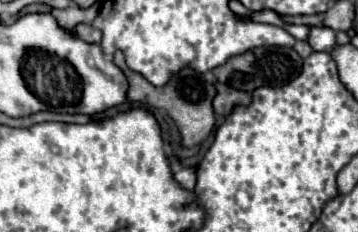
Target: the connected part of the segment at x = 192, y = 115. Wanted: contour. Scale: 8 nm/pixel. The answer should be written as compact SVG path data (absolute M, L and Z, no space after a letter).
M120 50L114 52L114 64L124 72L124 76L128 78L128 84L130 84L130 94L128 94L128 102L148 102L150 106L154 108L162 108L168 112L168 116L176 122L178 130L180 130L180 138L182 138L182 146L190 148L190 146L196 146L200 144L214 128L214 110L212 110L212 100L216 96L216 88L210 80L198 76L192 68L184 68L180 72L176 72L168 84L164 86L152 86L148 84L148 80L144 80L138 72L132 72L128 66L126 66L126 60L124 60L124 54Z

